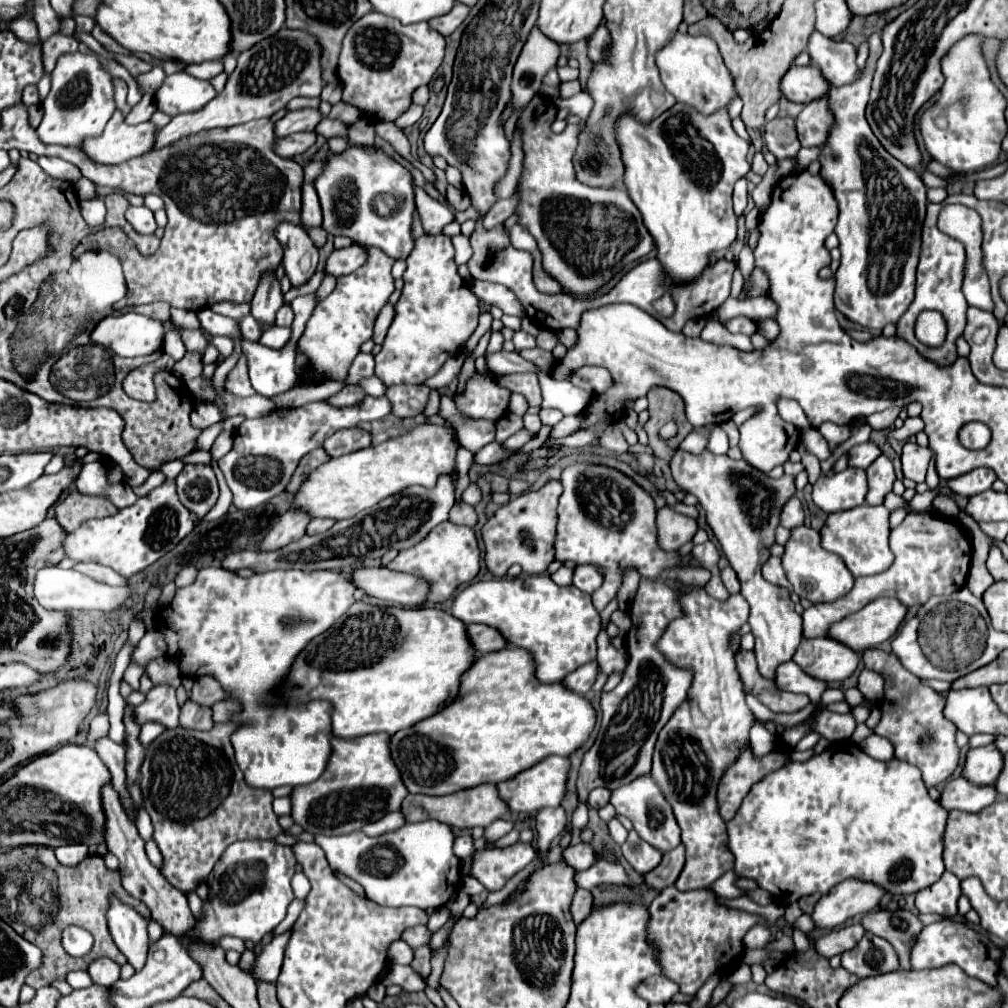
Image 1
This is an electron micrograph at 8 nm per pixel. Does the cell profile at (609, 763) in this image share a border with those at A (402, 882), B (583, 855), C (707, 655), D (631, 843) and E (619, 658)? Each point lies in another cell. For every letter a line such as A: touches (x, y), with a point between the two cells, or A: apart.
A: apart
B: apart
C: touches (677, 668)
D: apart
E: touches (627, 663)

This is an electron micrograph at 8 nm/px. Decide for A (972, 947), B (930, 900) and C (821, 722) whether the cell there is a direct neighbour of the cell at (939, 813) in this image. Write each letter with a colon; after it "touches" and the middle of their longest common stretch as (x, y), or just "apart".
A: apart
B: touches (930, 884)
C: touches (839, 739)

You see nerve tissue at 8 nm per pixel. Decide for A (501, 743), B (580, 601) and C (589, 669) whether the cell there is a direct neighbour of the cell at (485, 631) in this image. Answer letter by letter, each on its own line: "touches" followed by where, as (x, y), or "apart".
A: touches (493, 651)
B: touches (492, 626)
C: apart

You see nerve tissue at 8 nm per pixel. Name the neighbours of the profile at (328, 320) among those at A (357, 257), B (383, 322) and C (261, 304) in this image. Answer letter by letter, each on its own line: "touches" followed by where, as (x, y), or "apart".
A: touches (358, 268)
B: touches (375, 320)
C: apart

